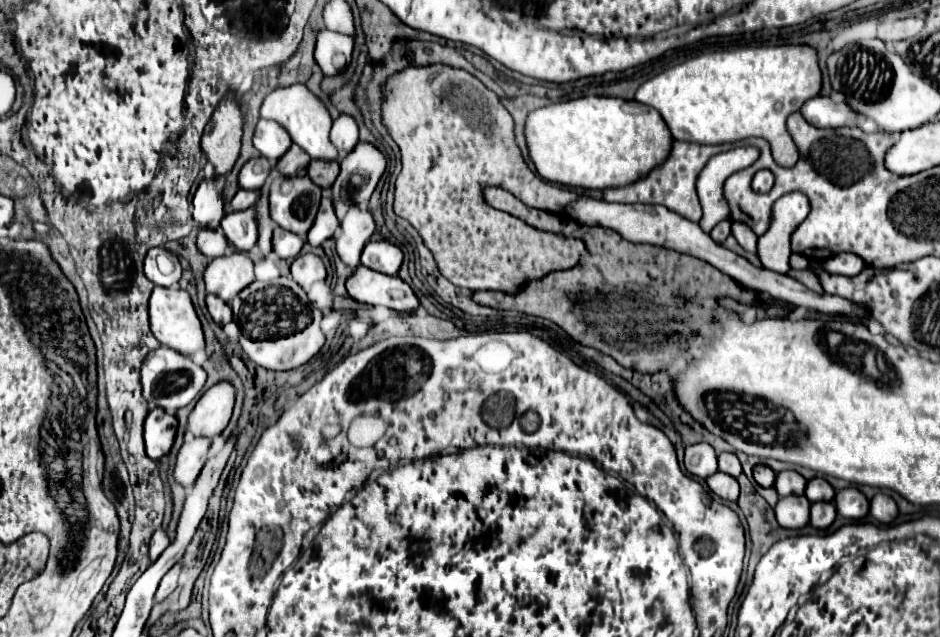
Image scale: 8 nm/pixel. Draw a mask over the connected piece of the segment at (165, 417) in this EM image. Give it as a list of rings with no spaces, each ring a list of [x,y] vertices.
[[[160,408],[150,410],[144,424],[144,442],[146,442],[146,454],[152,460],[160,460],[164,454],[170,452],[174,444],[176,428],[178,428],[176,416]]]

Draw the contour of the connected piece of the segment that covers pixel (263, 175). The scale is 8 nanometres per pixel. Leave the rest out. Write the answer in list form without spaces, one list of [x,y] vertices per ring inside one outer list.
[[[264,156],[248,160],[242,166],[240,176],[238,176],[240,188],[244,188],[244,190],[258,190],[260,186],[264,186],[266,178],[270,176],[270,170],[272,170],[272,164]]]

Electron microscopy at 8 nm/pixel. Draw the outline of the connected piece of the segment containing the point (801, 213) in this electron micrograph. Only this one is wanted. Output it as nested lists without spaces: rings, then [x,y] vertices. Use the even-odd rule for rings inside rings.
[[[800,192],[786,194],[774,202],[770,228],[757,241],[757,254],[764,268],[780,274],[790,270],[790,236],[796,226],[804,222],[808,210],[808,198],[804,198]]]

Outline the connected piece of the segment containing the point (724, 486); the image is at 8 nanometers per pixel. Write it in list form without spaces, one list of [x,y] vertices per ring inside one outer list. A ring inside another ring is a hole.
[[[716,472],[706,480],[708,488],[722,500],[738,500],[740,494],[740,486],[736,482],[736,478],[724,474],[724,472]]]

